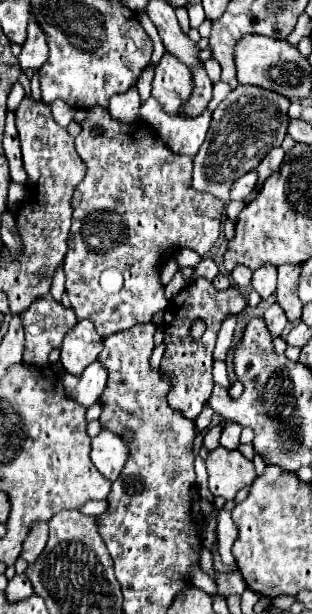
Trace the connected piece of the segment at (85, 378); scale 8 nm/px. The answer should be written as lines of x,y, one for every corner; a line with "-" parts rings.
96,360
76,380
72,380
70,374
64,374
62,384
72,400
90,408
102,396
106,388
106,380
108,380
108,370
104,368
104,364
100,364
100,360

